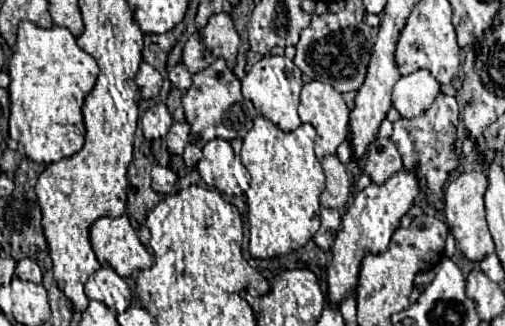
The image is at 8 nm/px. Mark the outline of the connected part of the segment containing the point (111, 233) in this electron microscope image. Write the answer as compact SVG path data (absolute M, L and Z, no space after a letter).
M126 215L112 219L100 217L90 229L92 249L102 267L112 267L120 277L152 267L152 255L140 243Z

